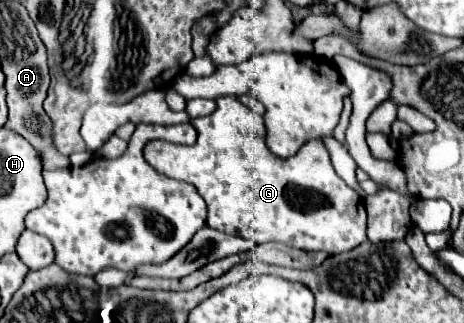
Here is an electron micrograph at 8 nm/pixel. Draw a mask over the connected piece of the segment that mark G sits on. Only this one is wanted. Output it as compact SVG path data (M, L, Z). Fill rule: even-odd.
M218 96L216 98L216 110L208 116L202 116L202 118L192 118L190 124L196 128L198 132L198 140L192 144L192 146L184 146L184 144L172 144L172 142L164 142L164 140L154 140L149 142L144 150L144 157L146 161L160 174L168 176L168 178L174 178L174 180L180 180L180 182L188 182L196 188L196 192L204 198L206 206L208 206L208 226L216 228L216 230L224 230L228 234L240 234L242 238L248 238L248 240L254 240L256 244L262 244L262 242L282 242L282 244L288 244L292 248L300 248L300 250L324 250L328 254L340 254L340 252L348 252L352 248L356 248L358 244L362 244L366 240L366 210L364 210L364 202L362 198L358 196L358 192L354 192L332 168L332 162L330 162L330 154L324 146L322 140L308 140L300 150L298 154L294 154L292 158L276 158L266 146L264 146L264 120L262 116L254 114L252 110L248 110L236 96Z

